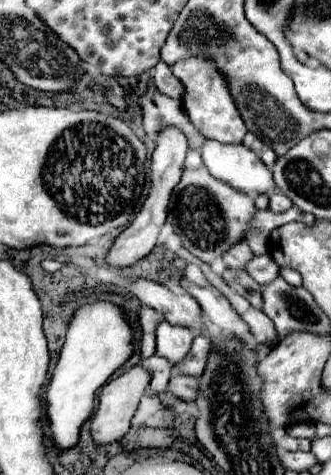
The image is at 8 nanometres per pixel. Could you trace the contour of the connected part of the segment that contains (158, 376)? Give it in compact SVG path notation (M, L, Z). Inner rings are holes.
M151 355L151 357L147 357L147 359L141 359L139 365L151 373L149 389L151 389L153 393L161 393L161 391L165 391L167 381L169 381L169 377L171 377L171 369L173 369L173 365L171 365L167 359L159 357L159 355Z

